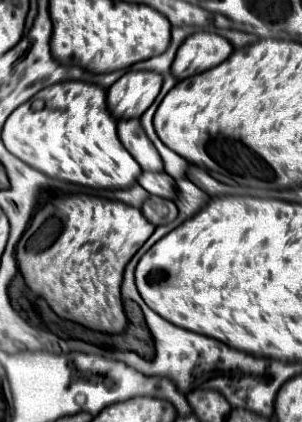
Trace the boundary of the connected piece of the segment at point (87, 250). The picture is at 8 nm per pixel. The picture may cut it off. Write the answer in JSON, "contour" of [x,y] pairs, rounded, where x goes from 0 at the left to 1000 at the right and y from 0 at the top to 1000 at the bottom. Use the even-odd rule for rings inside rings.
{"contour":[[[291,460],[192,464],[99,521],[53,583],[53,616],[86,678],[139,701],[199,754],[318,787],[397,791],[417,777],[397,706],[404,645],[503,550],[510,536],[470,517],[470,502],[411,479]]]}

